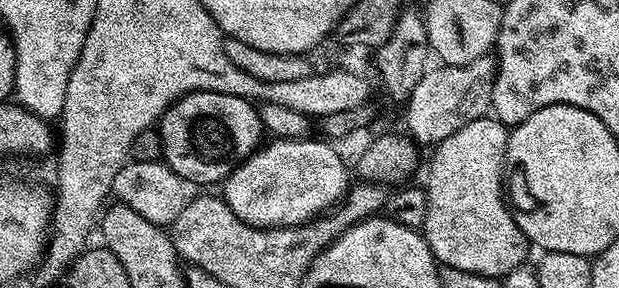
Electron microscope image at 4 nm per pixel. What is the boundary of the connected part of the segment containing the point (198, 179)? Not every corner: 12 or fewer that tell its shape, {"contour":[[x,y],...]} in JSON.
{"contour":[[220,92],[174,100],[163,160],[215,184],[260,147],[258,107]]}

